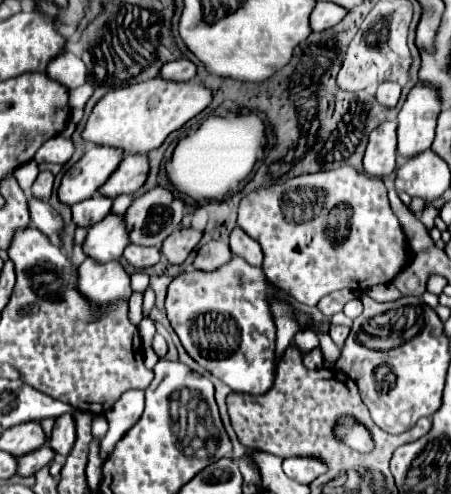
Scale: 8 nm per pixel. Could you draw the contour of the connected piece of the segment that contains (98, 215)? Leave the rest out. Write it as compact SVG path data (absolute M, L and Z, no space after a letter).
M95 194L83 202L77 202L71 208L73 210L73 222L77 226L89 228L89 226L97 224L99 220L103 220L107 216L107 212L111 212L111 204L113 204L111 198L99 196L99 194Z

